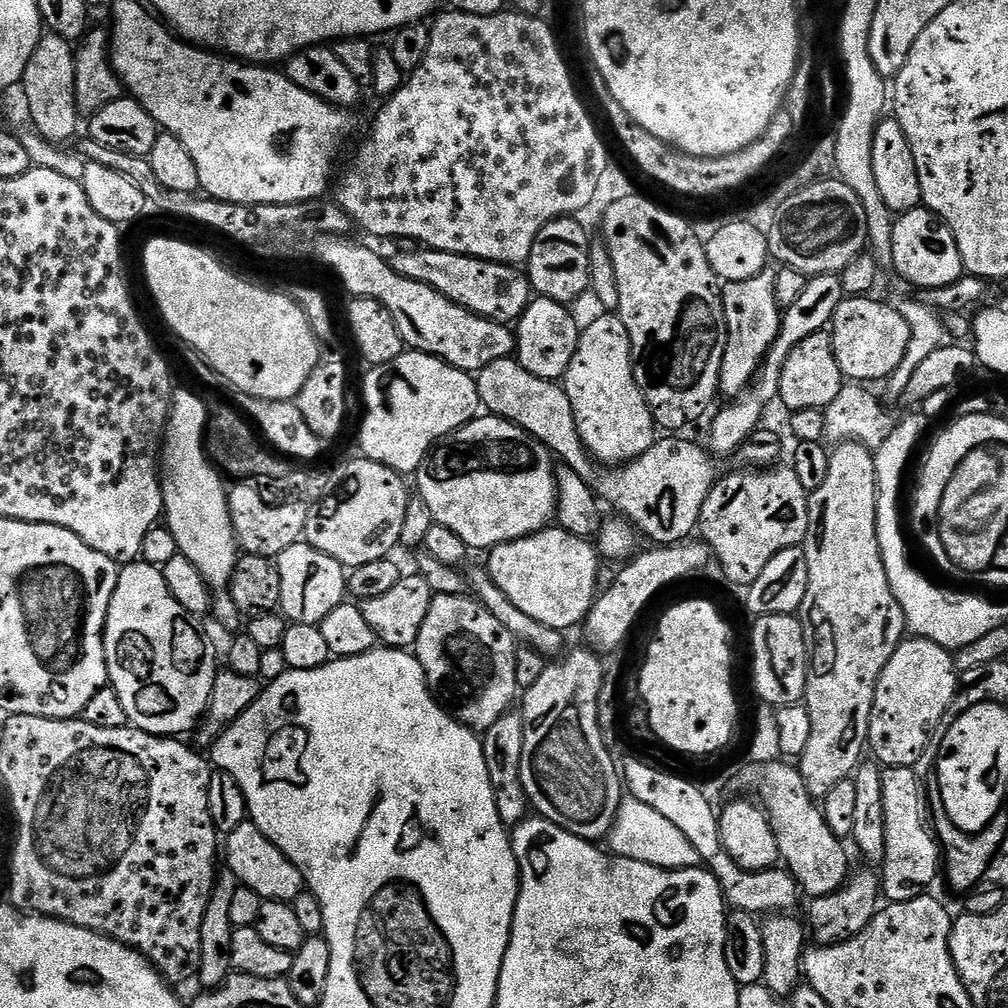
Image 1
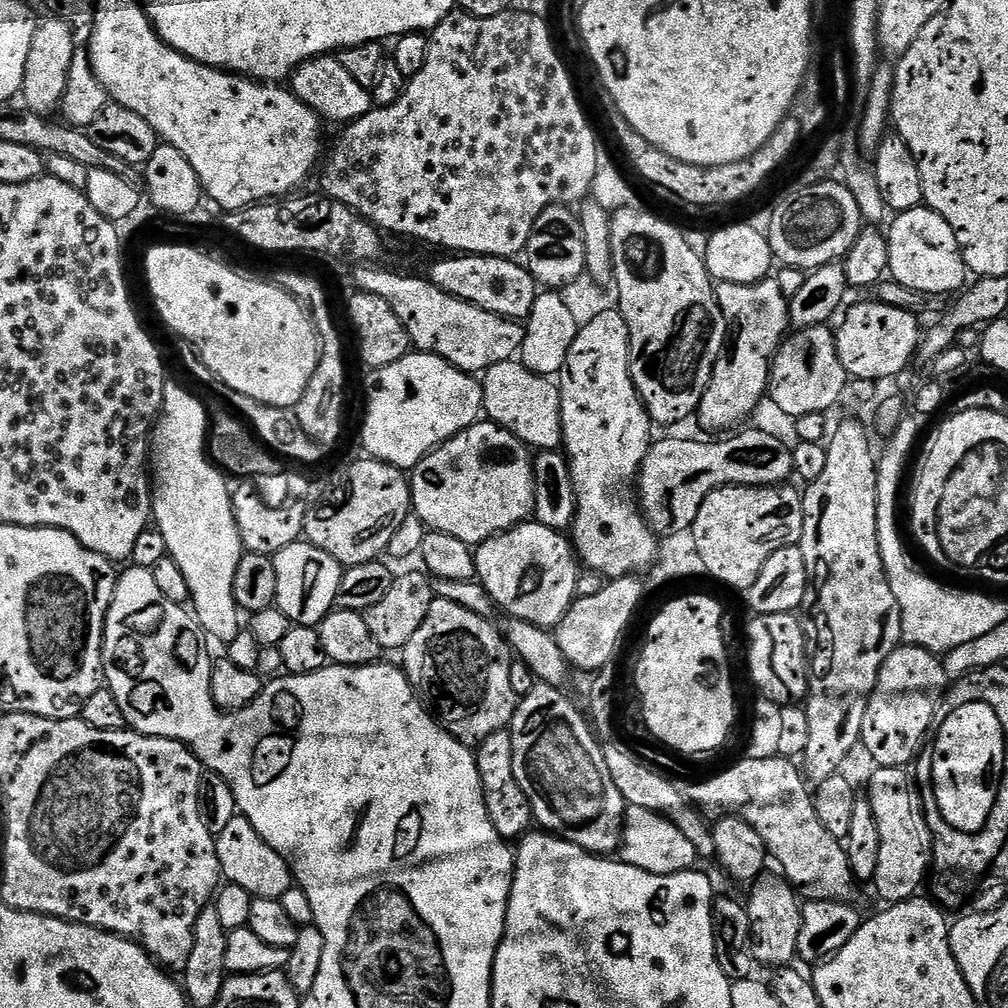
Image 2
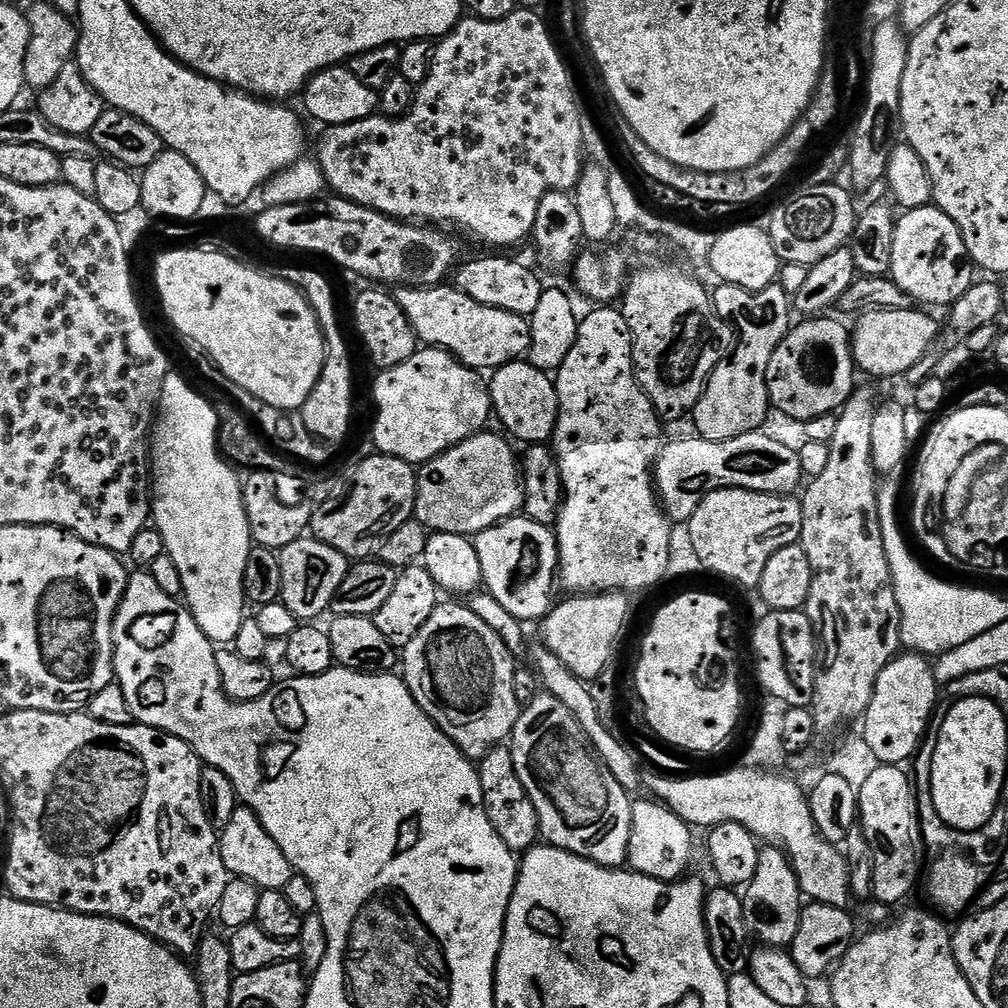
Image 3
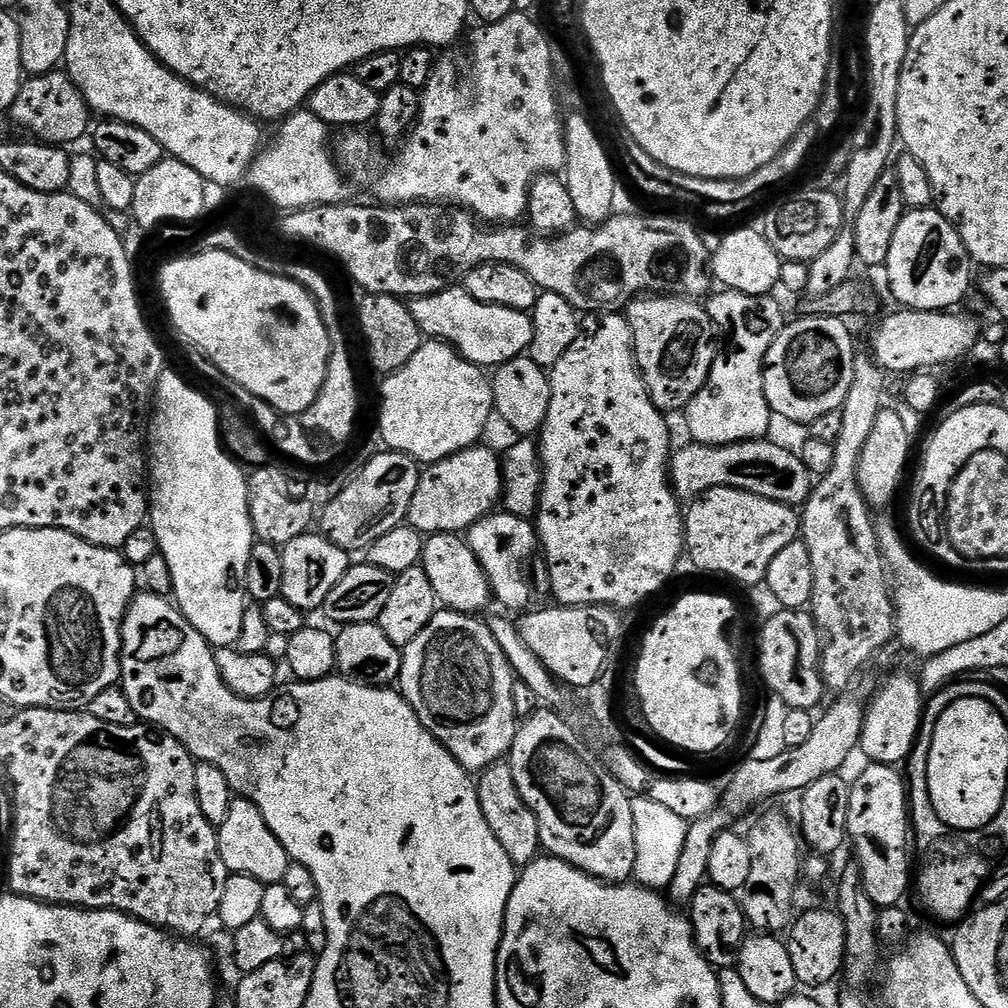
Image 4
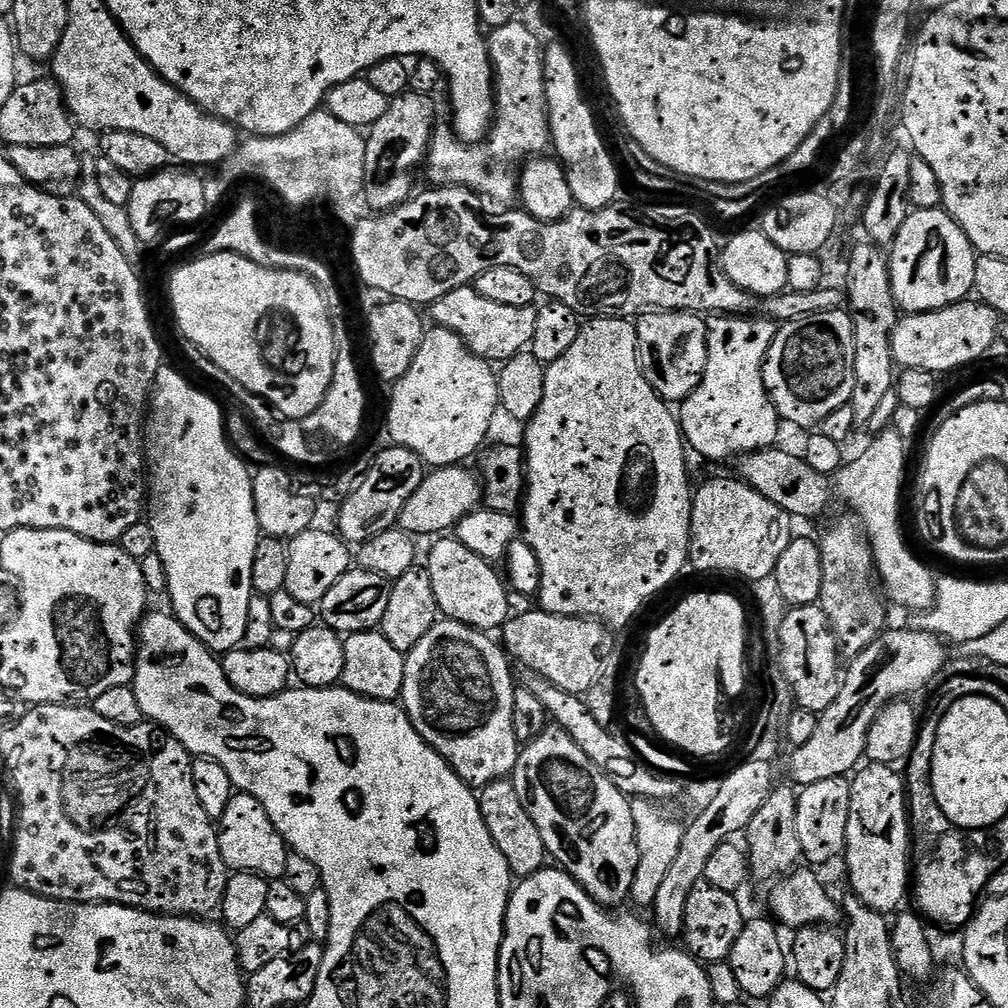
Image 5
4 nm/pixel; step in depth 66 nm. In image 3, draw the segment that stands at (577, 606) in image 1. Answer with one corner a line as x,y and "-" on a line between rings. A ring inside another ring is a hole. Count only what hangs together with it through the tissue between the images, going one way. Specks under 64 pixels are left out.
517,514
482,530
474,537
474,543
478,562
482,562
483,587
487,592
498,598
498,602
502,602
502,606
506,606
506,610
521,622
543,621
554,607
552,587
561,567
555,531
549,525

